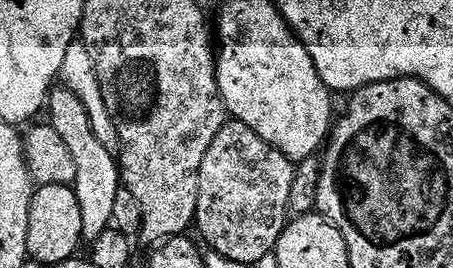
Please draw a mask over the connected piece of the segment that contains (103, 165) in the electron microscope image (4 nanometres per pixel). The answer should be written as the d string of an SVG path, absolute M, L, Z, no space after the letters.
M56 89L49 106L49 111L51 110L49 125L57 132L57 136L61 136L61 140L65 140L73 156L75 165L73 189L83 212L83 232L88 239L94 240L108 229L107 210L114 208L119 186L121 190L120 164L116 155L114 153L111 155L110 148L95 135L89 112L78 98L80 97L74 91Z

